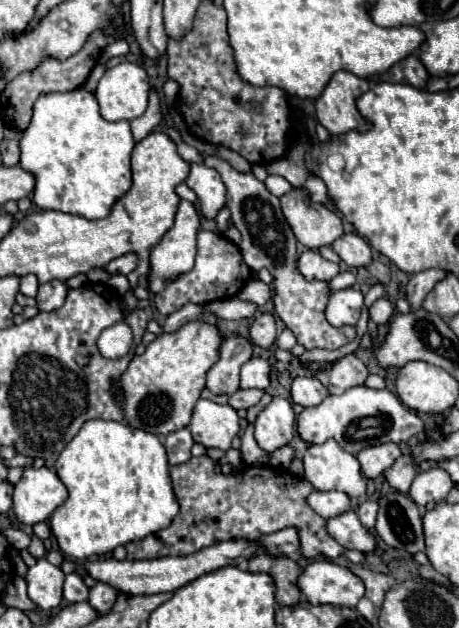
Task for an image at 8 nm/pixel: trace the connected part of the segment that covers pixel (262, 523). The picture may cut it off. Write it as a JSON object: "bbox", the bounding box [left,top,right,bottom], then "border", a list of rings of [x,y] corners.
{"bbox":[127,457,343,559],"border":[[[191,457],[187,463],[171,467],[169,471],[173,493],[179,501],[179,515],[173,519],[171,527],[157,531],[141,541],[127,543],[129,559],[157,559],[167,555],[191,555],[203,547],[229,539],[259,539],[265,533],[281,531],[293,527],[299,533],[301,555],[305,559],[337,559],[343,547],[329,537],[325,531],[325,519],[317,515],[307,503],[305,495],[313,491],[309,481],[303,477],[293,477],[285,469],[279,473],[267,467],[247,467],[233,475],[223,475],[213,471],[213,461],[203,457]]]}

